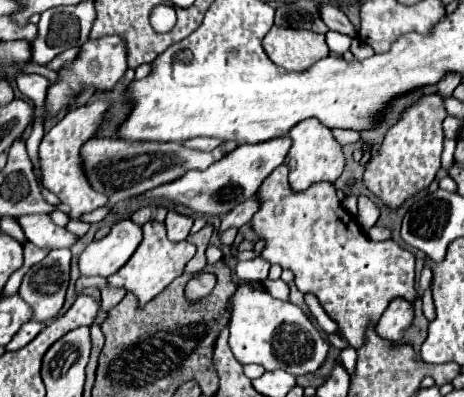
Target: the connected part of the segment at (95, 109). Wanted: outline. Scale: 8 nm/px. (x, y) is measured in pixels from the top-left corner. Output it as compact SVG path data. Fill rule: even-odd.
M98 99L94 103L82 105L78 109L68 111L42 139L40 143L40 161L42 161L42 179L44 187L48 187L64 205L70 207L70 219L82 219L82 215L106 205L106 197L90 189L88 179L84 177L82 163L80 163L80 147L84 141L94 137L96 127L102 121L102 113L106 111L108 103Z

